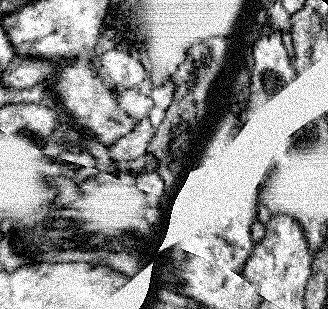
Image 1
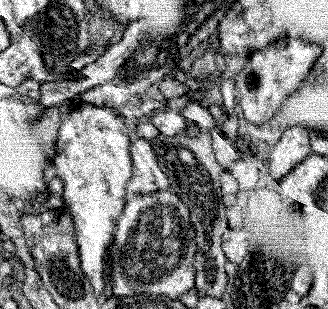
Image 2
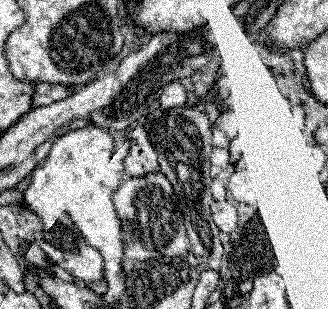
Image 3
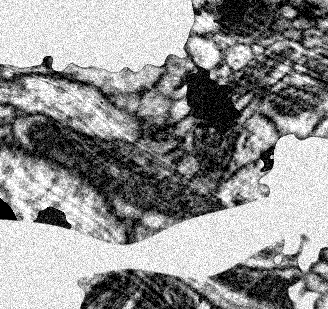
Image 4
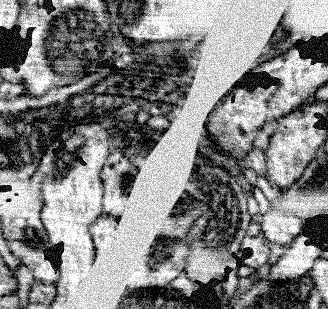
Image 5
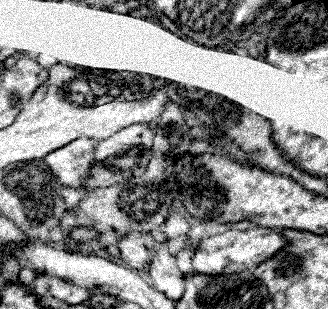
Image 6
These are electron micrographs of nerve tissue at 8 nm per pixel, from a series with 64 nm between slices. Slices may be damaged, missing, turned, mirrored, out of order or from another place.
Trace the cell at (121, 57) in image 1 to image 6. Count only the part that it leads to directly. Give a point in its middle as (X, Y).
(166, 278)

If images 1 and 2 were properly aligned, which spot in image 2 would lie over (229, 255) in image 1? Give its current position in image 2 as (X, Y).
(65, 137)

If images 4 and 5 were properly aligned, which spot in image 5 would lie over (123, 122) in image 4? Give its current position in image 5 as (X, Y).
(252, 114)

